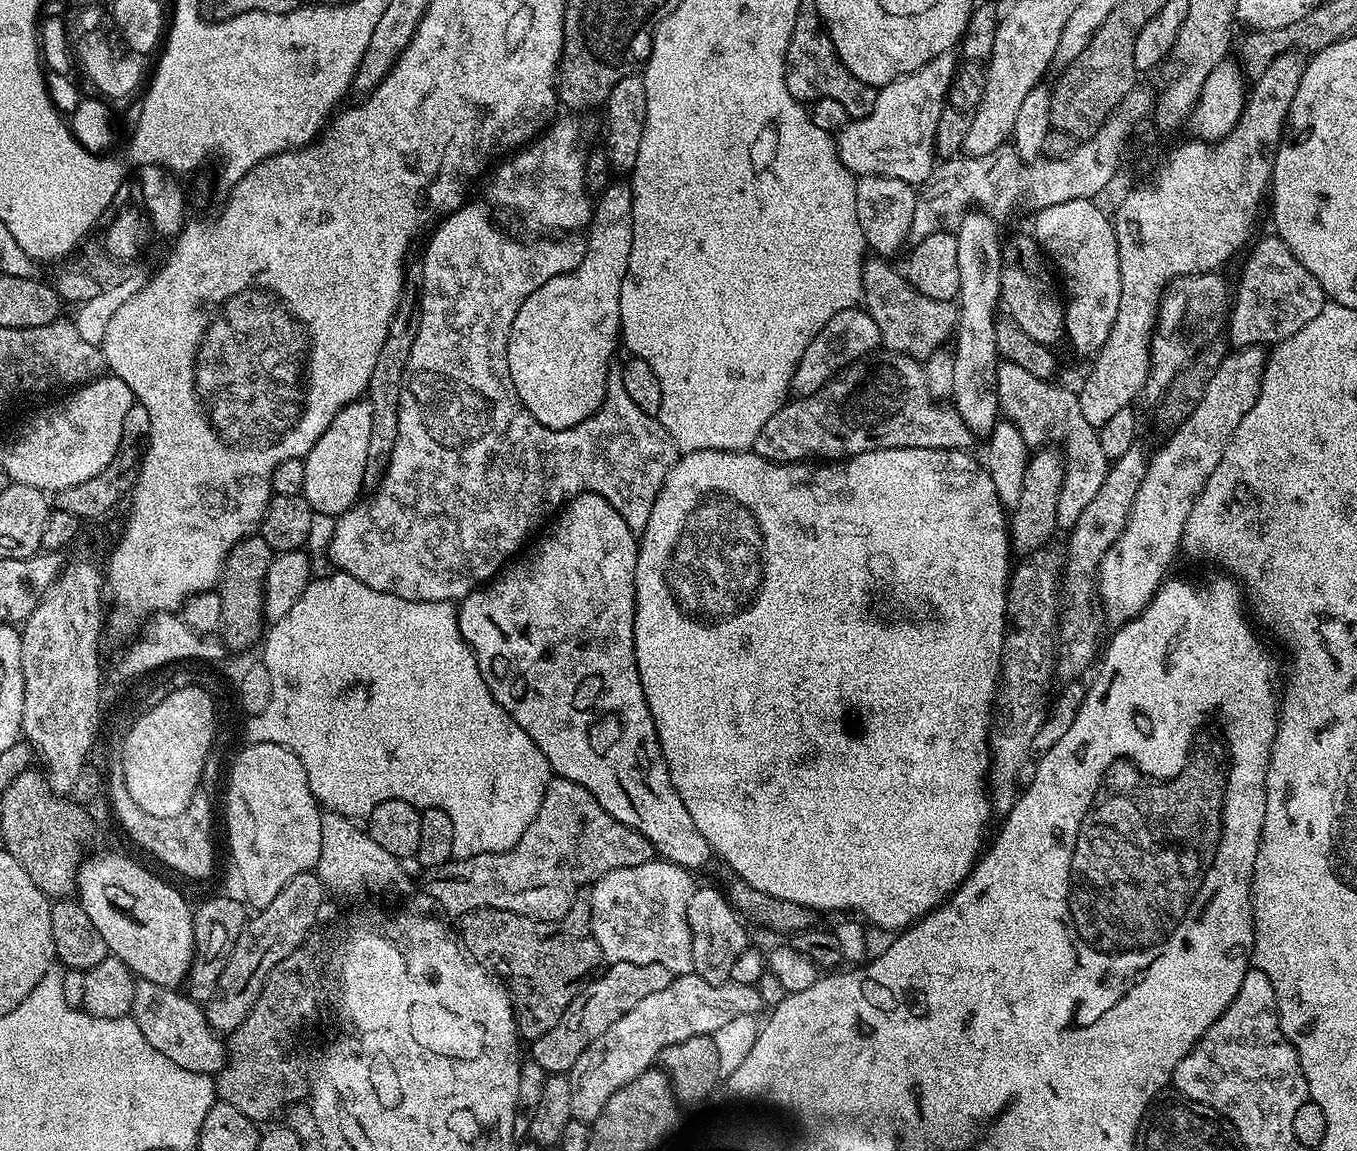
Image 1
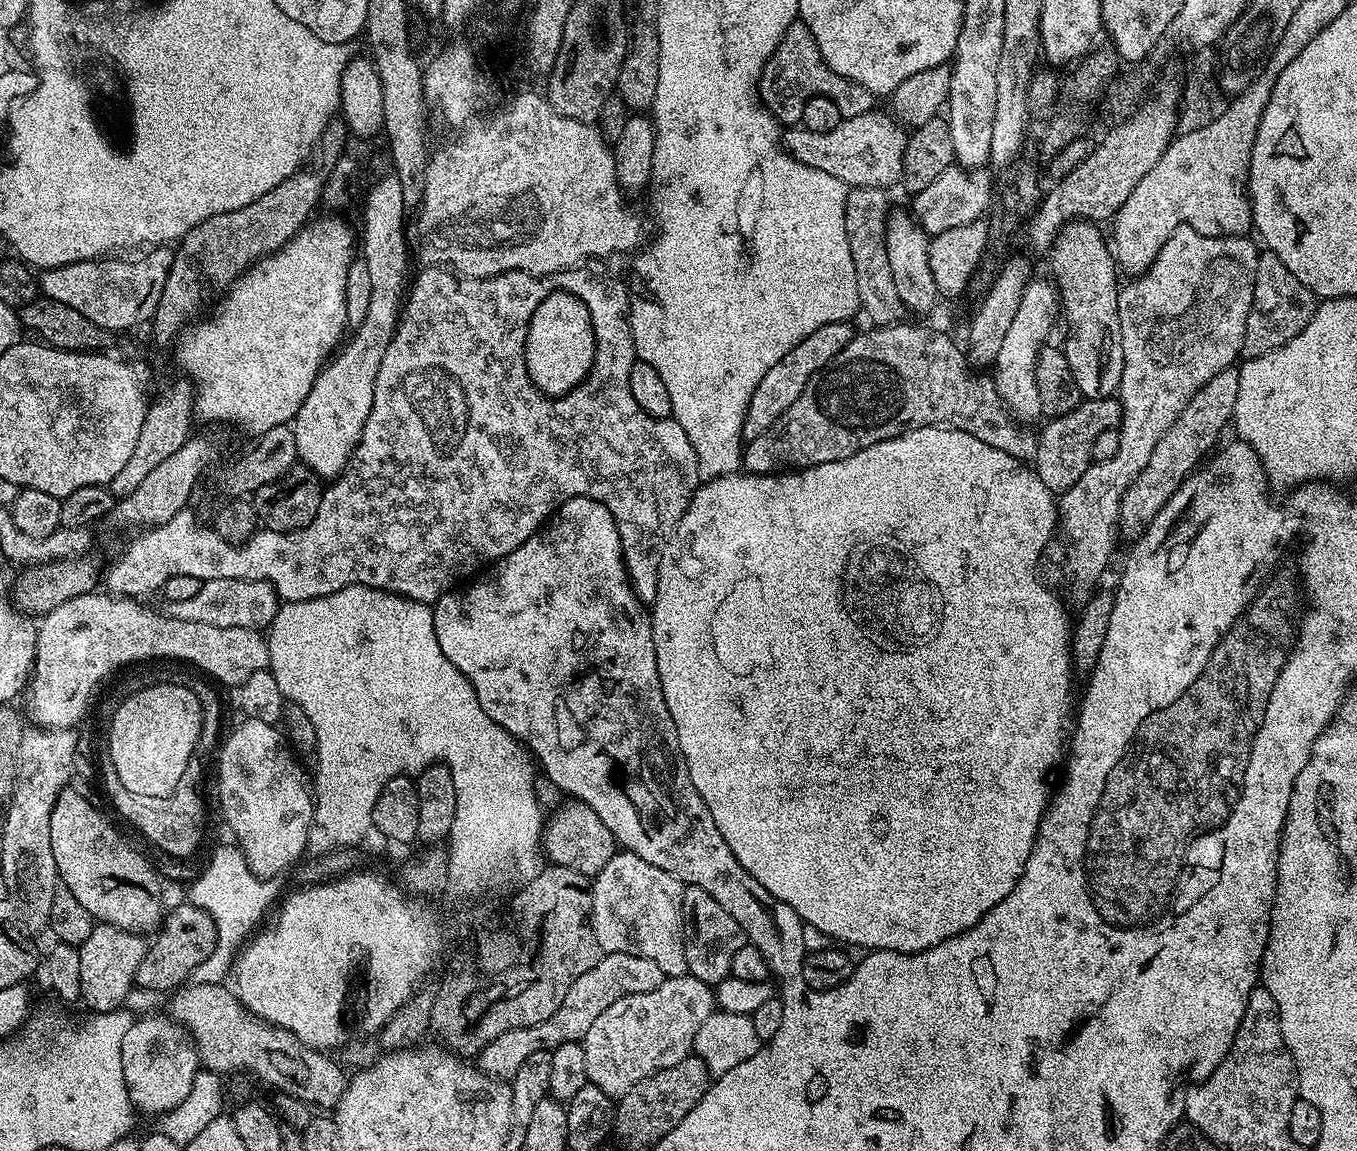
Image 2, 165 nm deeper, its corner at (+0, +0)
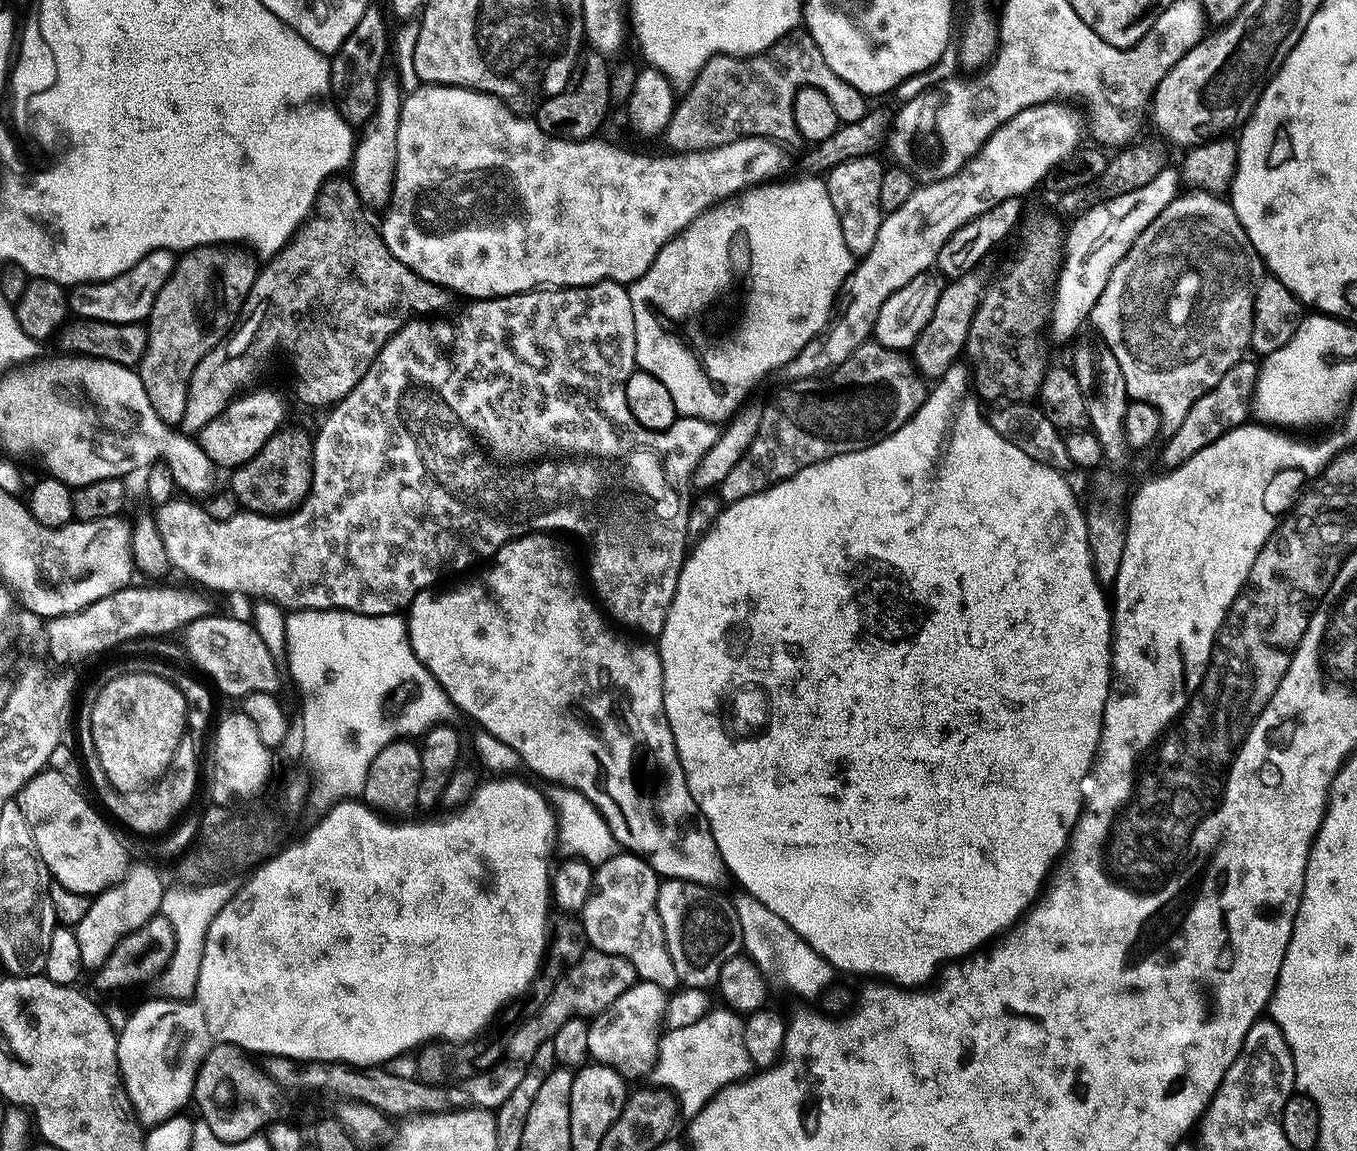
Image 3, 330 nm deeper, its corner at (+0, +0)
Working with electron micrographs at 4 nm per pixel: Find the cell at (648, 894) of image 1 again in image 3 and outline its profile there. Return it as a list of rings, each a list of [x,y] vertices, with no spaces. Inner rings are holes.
[[[617,854],[611,856],[605,864],[595,869],[592,878],[592,893],[582,909],[582,923],[587,943],[595,951],[614,954],[626,958],[634,966],[637,977],[665,990],[676,990],[681,987],[678,970],[674,970],[674,958],[670,958],[666,938],[662,930],[662,918],[658,918],[658,890],[661,877],[635,854]]]

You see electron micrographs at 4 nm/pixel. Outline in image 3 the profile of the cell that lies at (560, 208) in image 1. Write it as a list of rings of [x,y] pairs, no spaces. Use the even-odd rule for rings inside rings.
[[[424,84],[416,86],[412,93],[403,97],[400,106],[400,121],[398,122],[398,158],[396,159],[396,177],[392,183],[392,198],[386,205],[386,211],[383,213],[384,225],[379,225],[378,231],[384,237],[384,244],[390,250],[390,254],[394,258],[398,258],[398,262],[405,264],[410,270],[414,270],[422,278],[426,278],[430,282],[434,282],[438,286],[447,288],[449,293],[456,294],[461,292],[462,295],[468,296],[472,300],[491,300],[501,296],[513,296],[516,292],[531,292],[539,290],[545,286],[555,290],[557,288],[582,288],[585,284],[596,284],[600,280],[612,280],[615,284],[629,285],[633,280],[642,278],[642,274],[646,274],[646,270],[650,270],[650,262],[654,262],[654,258],[658,254],[658,250],[662,250],[662,246],[666,242],[670,242],[679,234],[685,226],[690,223],[695,216],[705,209],[712,207],[713,204],[719,204],[721,200],[727,200],[741,192],[746,188],[753,187],[757,184],[767,184],[775,181],[777,178],[783,177],[788,167],[793,166],[794,160],[788,157],[788,152],[783,143],[775,140],[767,140],[761,136],[747,136],[746,138],[738,138],[734,142],[726,142],[720,144],[716,148],[704,148],[701,152],[678,152],[675,154],[667,154],[668,156],[656,156],[651,160],[648,156],[643,156],[640,152],[627,152],[624,148],[619,148],[616,144],[611,144],[608,140],[600,140],[601,138],[589,138],[587,140],[565,140],[563,136],[554,136],[550,132],[544,132],[540,129],[535,119],[524,116],[515,116],[511,112],[509,105],[501,100],[499,96],[491,96],[485,92],[475,92],[472,88],[451,88],[449,84]]]

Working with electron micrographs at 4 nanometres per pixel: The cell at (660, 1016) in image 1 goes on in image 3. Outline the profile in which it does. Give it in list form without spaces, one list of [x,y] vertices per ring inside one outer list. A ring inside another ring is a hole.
[[[640,980],[634,986],[630,986],[630,990],[618,997],[605,1012],[591,1017],[588,1026],[589,1057],[595,1063],[610,1066],[619,1076],[629,1081],[636,1080],[639,1076],[647,1077],[655,1068],[660,1053],[660,1024],[662,1026],[665,1023],[669,997],[669,993],[654,986],[654,982]]]

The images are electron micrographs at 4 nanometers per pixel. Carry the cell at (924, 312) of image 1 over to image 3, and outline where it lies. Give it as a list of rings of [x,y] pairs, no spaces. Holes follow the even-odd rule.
[[[869,154],[843,160],[841,164],[833,166],[826,173],[828,197],[830,202],[834,202],[834,210],[838,214],[838,222],[842,226],[842,238],[853,257],[856,258],[869,254],[871,244],[878,235],[880,223],[886,215],[880,206],[882,178],[886,168],[885,165],[880,165],[874,157],[876,156]]]

